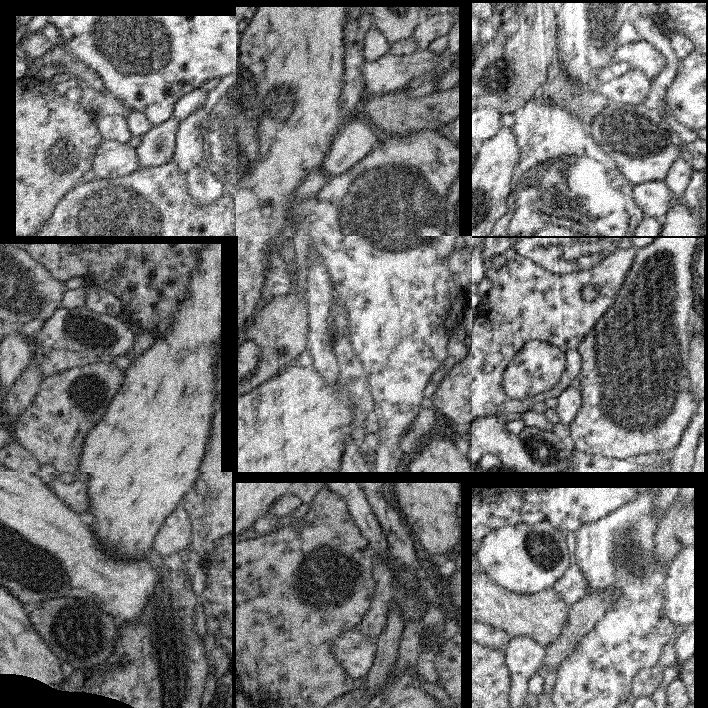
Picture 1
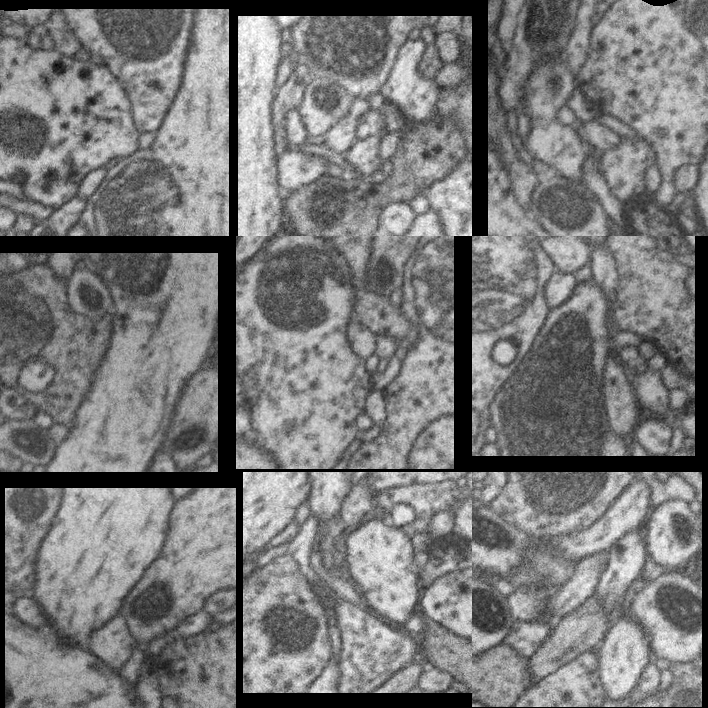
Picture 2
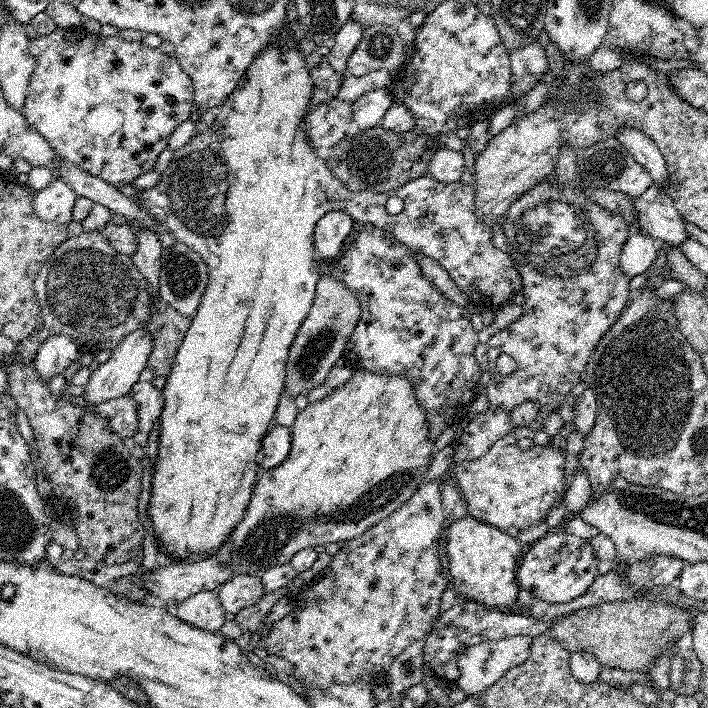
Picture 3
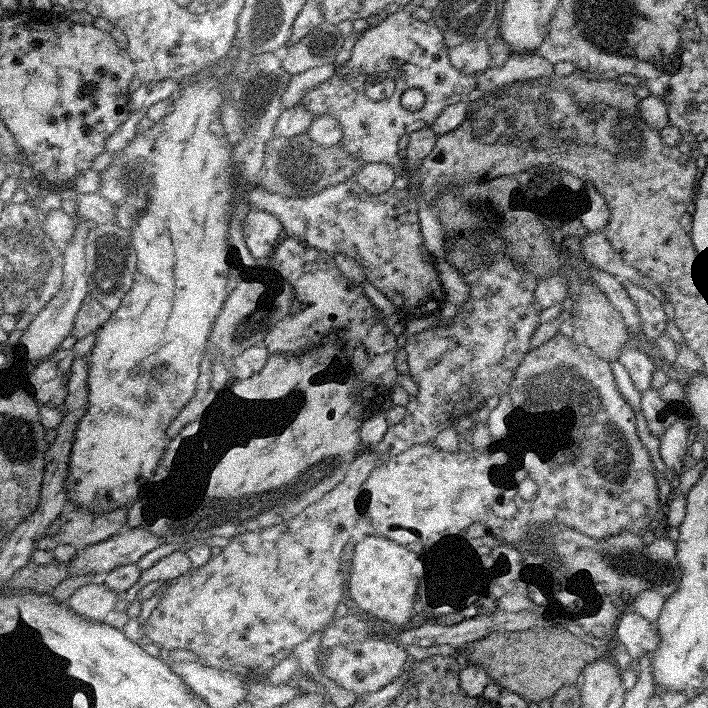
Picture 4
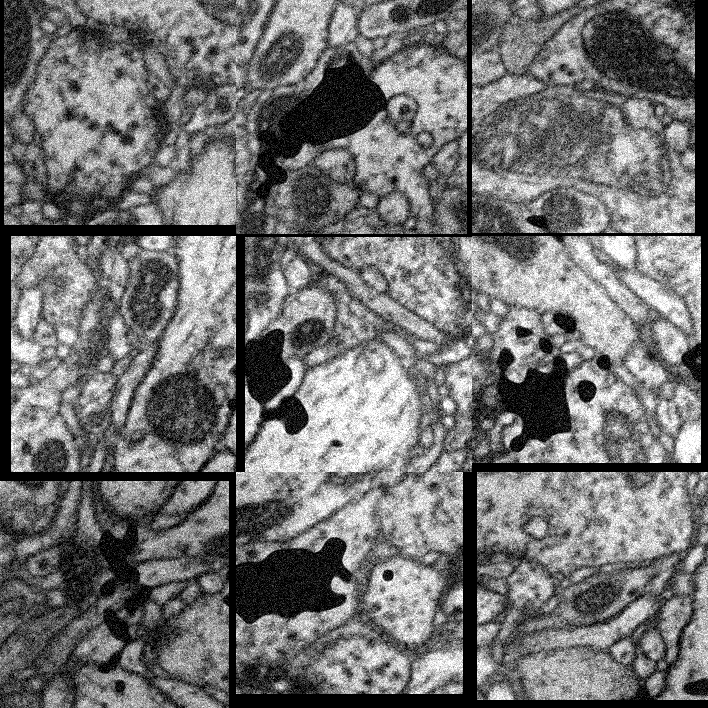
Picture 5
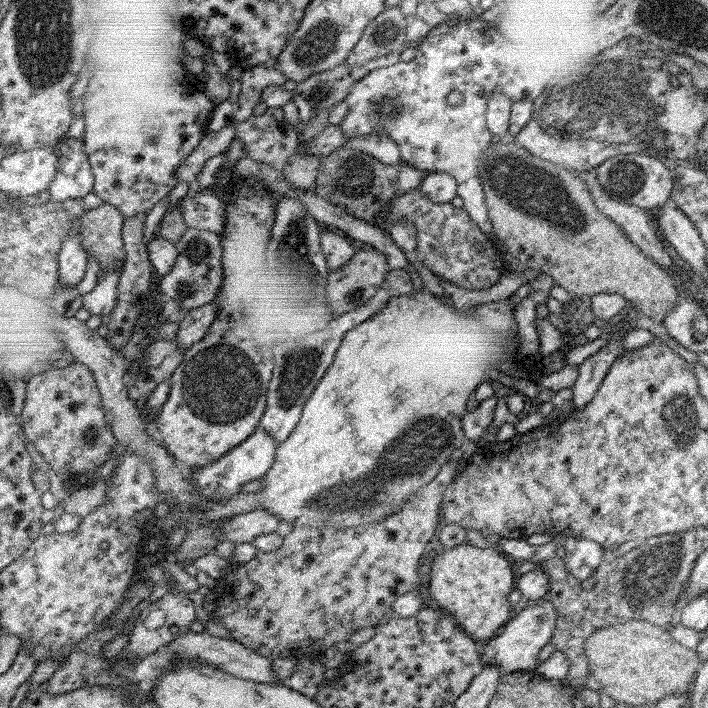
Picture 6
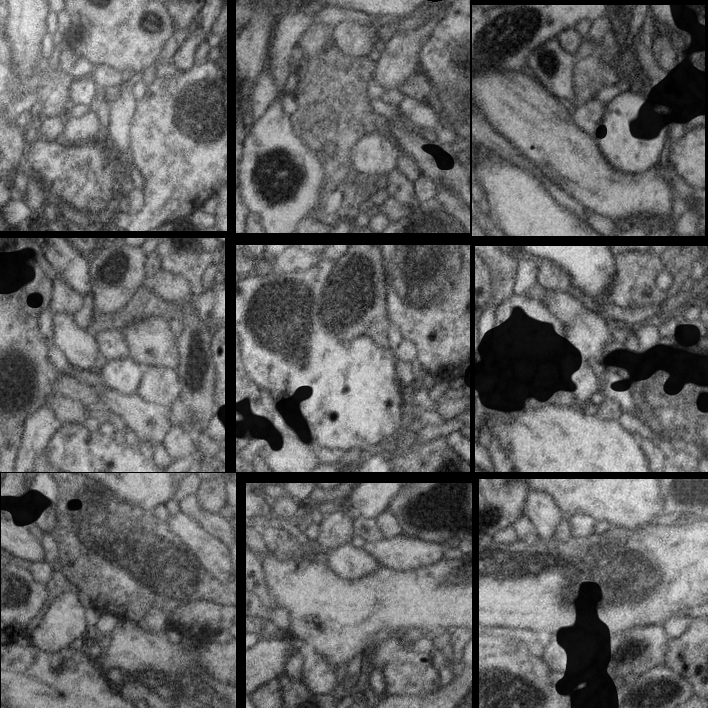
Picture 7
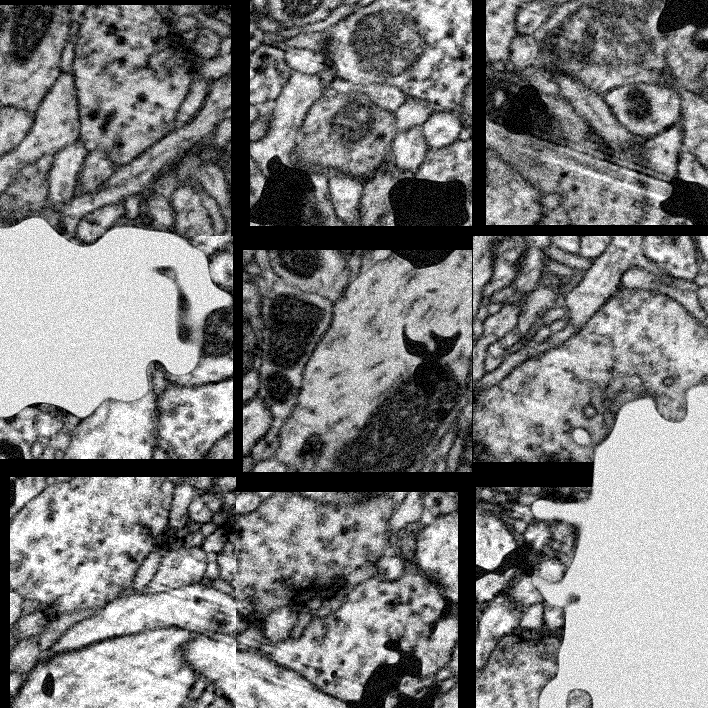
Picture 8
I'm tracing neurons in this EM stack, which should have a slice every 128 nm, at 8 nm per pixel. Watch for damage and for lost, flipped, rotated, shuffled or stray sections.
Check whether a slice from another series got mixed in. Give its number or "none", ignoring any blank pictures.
7

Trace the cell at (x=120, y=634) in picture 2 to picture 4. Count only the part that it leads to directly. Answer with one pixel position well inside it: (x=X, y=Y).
(x=94, y=602)

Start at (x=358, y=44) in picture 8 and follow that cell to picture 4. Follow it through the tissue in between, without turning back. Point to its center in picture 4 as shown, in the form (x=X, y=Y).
(x=415, y=53)

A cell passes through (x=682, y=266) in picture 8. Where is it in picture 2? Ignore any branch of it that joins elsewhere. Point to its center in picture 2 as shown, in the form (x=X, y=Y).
(x=655, y=435)

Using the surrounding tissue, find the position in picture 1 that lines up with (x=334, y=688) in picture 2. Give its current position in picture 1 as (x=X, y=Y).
(x=378, y=628)

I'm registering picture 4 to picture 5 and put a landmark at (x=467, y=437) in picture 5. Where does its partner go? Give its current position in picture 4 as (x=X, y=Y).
(x=434, y=409)

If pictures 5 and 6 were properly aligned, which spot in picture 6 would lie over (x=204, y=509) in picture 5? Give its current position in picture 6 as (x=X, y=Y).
(x=262, y=474)

